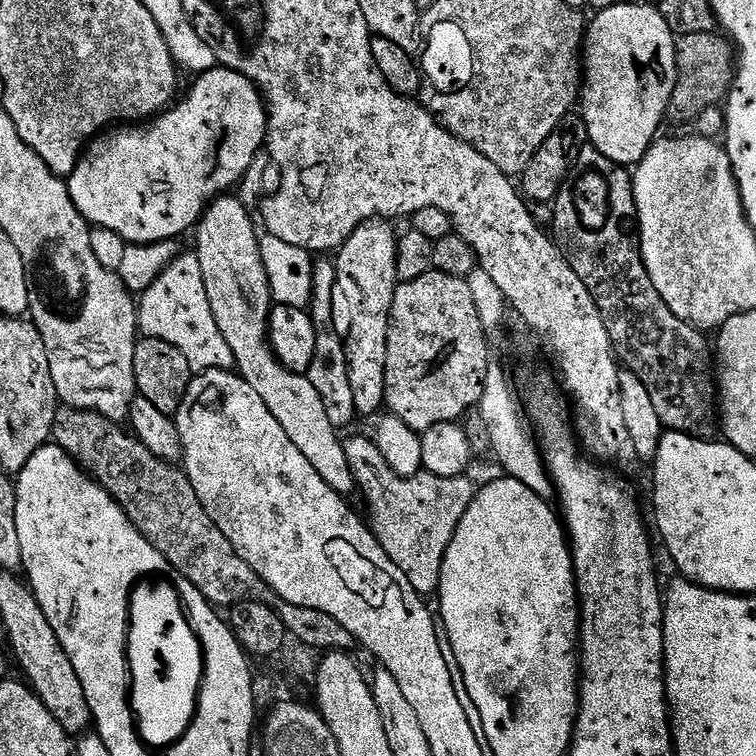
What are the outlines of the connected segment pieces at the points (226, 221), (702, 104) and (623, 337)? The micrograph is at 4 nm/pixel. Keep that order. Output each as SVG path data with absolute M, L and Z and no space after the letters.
M221 194L216 197L215 200L212 201L211 204L208 205L207 208L204 209L204 215L200 217L199 224L196 225L194 229L194 237L196 236L196 248L194 248L194 254L198 258L198 266L202 266L202 282L206 282L206 298L210 302L210 310L214 310L214 322L218 322L218 330L222 330L222 338L226 338L226 342L230 345L230 350L234 354L234 360L236 362L235 371L241 376L243 380L248 383L248 385L262 397L262 402L266 402L266 407L270 409L270 414L274 414L274 418L278 418L278 422L280 425L282 425L282 430L286 430L287 436L290 438L290 442L294 442L294 446L298 446L298 450L302 450L302 454L306 454L306 462L310 462L310 466L314 466L314 470L318 470L318 474L322 474L322 478L324 481L328 483L328 485L331 486L331 488L334 489L334 491L339 492L341 494L348 494L348 491L353 491L353 489L356 488L356 479L352 477L352 471L350 470L350 466L348 465L348 459L346 458L346 452L344 450L344 440L341 439L341 437L336 437L338 435L338 429L332 425L330 422L330 417L326 415L326 402L322 402L322 394L318 394L318 390L314 390L314 382L310 382L307 378L307 375L303 372L291 372L290 370L286 370L286 366L282 366L282 362L279 358L274 354L274 350L272 349L272 344L268 340L268 319L270 318L270 314L272 313L272 309L274 307L274 301L272 299L272 291L270 290L270 282L266 278L266 266L262 266L262 254L260 253L260 238L261 233L259 231L256 232L256 224L257 221L254 219L252 221L252 216L250 213L249 207L247 205L244 205L244 203L241 202L239 195L236 194Z
M703 32L679 37L676 42L676 85L670 105L671 119L680 124L687 120L688 123L695 122L706 106L720 104L727 97L732 89L733 75L734 52L723 35Z
M591 146L583 148L576 159L576 167L560 185L560 193L554 201L556 209L552 212L550 232L560 253L568 257L574 274L586 282L586 290L590 290L602 314L602 322L606 322L617 361L627 371L642 378L665 429L710 440L718 432L718 380L714 375L714 352L710 340L704 337L707 335L692 324L682 322L682 318L662 302L662 294L658 294L658 290L654 290L654 282L650 282L636 237L638 221L632 177L633 173L625 165L610 162L610 158L603 156L598 149Z

